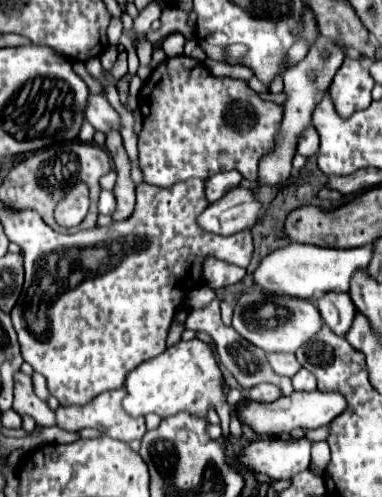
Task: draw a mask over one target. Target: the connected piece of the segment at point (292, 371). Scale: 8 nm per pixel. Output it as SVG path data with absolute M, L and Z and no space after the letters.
M273 352L267 354L269 366L273 368L273 372L277 372L279 376L295 376L301 368L301 364L297 362L297 358L293 354L281 354L281 352Z

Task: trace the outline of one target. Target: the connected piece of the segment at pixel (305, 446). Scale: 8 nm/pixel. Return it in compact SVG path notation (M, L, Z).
M309 438L289 440L257 440L239 454L239 462L253 472L267 474L273 480L291 478L309 468L309 456L313 448Z

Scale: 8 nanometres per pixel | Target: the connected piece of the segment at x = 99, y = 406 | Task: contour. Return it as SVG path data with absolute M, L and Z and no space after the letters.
M119 388L119 390L103 392L83 406L59 406L57 408L57 426L67 430L67 432L77 432L81 428L95 428L95 430L103 432L105 436L121 440L121 442L141 440L145 434L145 420L143 418L131 418L125 412L121 412L123 410L121 408L123 396L125 396L125 392L123 392L123 388Z

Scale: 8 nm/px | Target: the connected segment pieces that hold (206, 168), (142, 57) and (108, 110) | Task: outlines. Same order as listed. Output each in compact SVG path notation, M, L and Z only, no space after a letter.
M189 56L167 58L159 64L139 92L139 108L143 114L143 130L139 134L139 164L143 180L151 186L169 188L189 178L207 180L225 170L237 170L245 180L257 178L257 164L263 152L273 148L273 138L281 124L281 106L265 102L253 92L247 82L231 78L213 78L203 62Z
M137 42L137 54L139 54L139 62L141 66L147 66L153 70L151 66L151 54L153 54L153 46L149 42Z
M101 94L89 96L89 104L85 108L85 118L95 130L101 130L105 134L111 130L121 130L119 114L113 110L113 106L107 102L107 98Z

